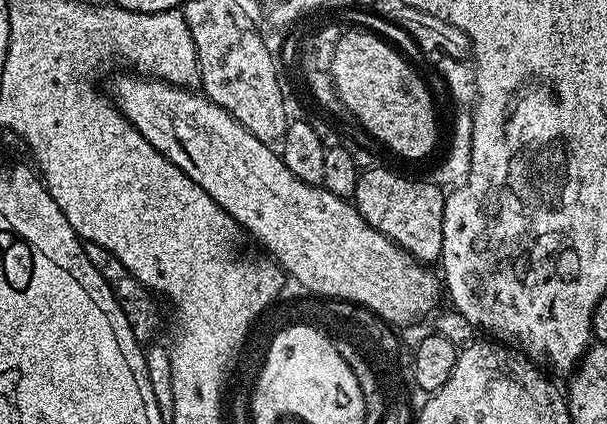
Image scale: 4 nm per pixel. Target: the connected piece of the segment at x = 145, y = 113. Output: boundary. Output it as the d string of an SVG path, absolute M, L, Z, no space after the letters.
M117 77L113 81L111 100L135 126L139 135L155 147L155 151L162 153L167 160L175 163L175 167L179 167L179 171L203 187L218 207L232 217L244 232L246 229L292 280L294 277L303 288L310 289L310 294L321 299L353 302L393 327L423 320L429 312L432 314L438 308L436 305L441 297L443 301L442 278L436 272L433 274L426 262L415 260L391 238L375 231L375 227L363 219L356 204L339 195L331 195L331 191L322 186L295 179L272 144L265 144L251 135L247 128L201 91L192 93L189 89L180 89L153 77Z

